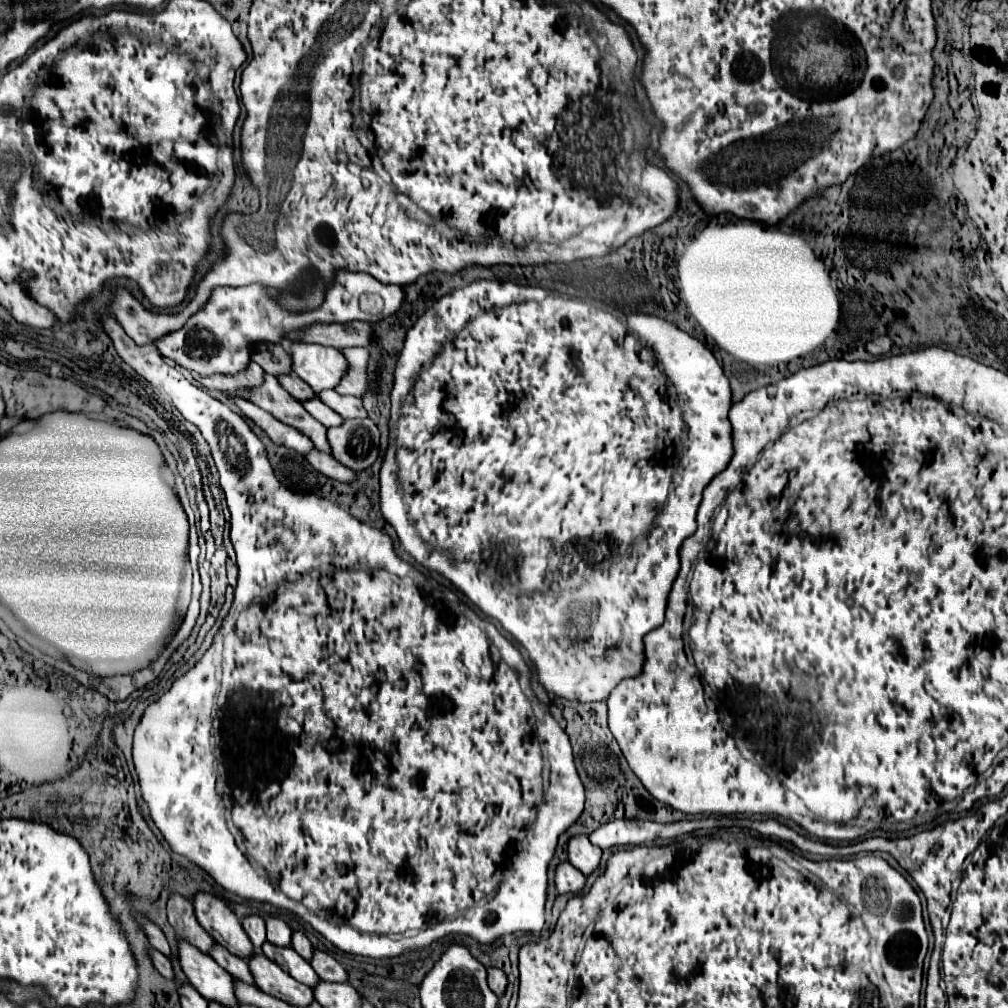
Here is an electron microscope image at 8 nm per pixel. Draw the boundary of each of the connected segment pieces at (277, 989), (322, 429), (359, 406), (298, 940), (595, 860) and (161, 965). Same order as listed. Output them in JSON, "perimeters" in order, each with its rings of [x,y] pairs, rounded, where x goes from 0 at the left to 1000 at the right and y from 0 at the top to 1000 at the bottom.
{"perimeters":[[[[261,945],[251,947],[247,951],[247,959],[253,969],[253,975],[265,987],[275,989],[293,999],[305,999],[313,993],[309,979],[305,979],[305,977],[293,973],[291,969],[287,969],[285,965],[281,965],[281,961],[277,961],[277,957],[269,957],[269,953],[265,953],[265,949],[261,949]]],[[[263,372],[263,378],[259,384],[255,386],[247,386],[241,388],[239,392],[247,398],[251,398],[253,402],[257,402],[259,406],[267,408],[271,414],[275,414],[277,418],[299,426],[316,447],[328,449],[326,438],[324,438],[324,424],[316,422],[316,418],[313,418],[313,414],[309,414],[303,406],[301,400],[293,398],[275,378],[275,374],[271,372]]],[[[326,386],[326,388],[318,388],[316,396],[326,402],[332,410],[336,410],[340,416],[360,416],[364,414],[364,408],[360,406],[360,398],[356,394],[342,394],[336,392],[334,388]]],[[[293,924],[293,926],[291,926],[291,941],[293,941],[303,953],[309,953],[309,949],[311,949],[311,938],[307,936],[307,932],[305,932],[299,924]]],[[[574,828],[564,834],[564,856],[572,860],[578,868],[586,868],[592,864],[596,856],[598,844],[584,834],[584,830]]],[[[148,941],[148,947],[150,947],[150,951],[152,951],[152,957],[154,957],[154,961],[162,967],[162,969],[166,969],[166,971],[174,971],[174,965],[172,965],[172,957],[170,957],[170,953],[162,947],[162,945],[158,945],[156,941]]]]}

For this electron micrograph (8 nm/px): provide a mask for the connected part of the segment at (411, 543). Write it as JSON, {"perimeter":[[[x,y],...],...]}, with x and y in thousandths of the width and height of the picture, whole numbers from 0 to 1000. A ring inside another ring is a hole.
{"perimeter":[[[475,277],[461,287],[453,287],[447,293],[438,295],[406,326],[400,348],[396,352],[394,366],[391,368],[387,397],[387,426],[390,426],[394,419],[394,457],[392,457],[392,443],[386,443],[378,463],[378,509],[392,523],[402,547],[408,549],[420,563],[434,566],[441,574],[445,574],[483,612],[493,614],[499,620],[499,624],[507,628],[509,634],[523,646],[535,670],[537,680],[545,688],[551,688],[553,691],[564,695],[582,695],[582,697],[600,695],[618,672],[634,670],[640,654],[638,630],[650,624],[652,620],[656,620],[660,614],[662,590],[674,566],[674,543],[678,535],[688,531],[691,525],[689,511],[695,499],[695,489],[699,481],[711,469],[715,469],[725,457],[725,420],[721,416],[725,404],[725,384],[707,350],[701,344],[697,344],[691,336],[688,336],[686,332],[670,324],[668,320],[662,320],[660,316],[648,313],[638,311],[622,313],[610,304],[600,303],[600,301],[594,301],[592,307],[590,303],[585,303],[584,299],[580,300],[579,296],[565,296],[536,284]],[[670,382],[674,386],[674,400],[678,404],[666,396],[668,390],[672,388]],[[676,432],[680,432],[680,447],[674,455],[674,461],[668,461],[666,459],[668,441],[670,438],[676,436]],[[396,477],[402,487],[406,509],[400,497],[400,487],[396,485]],[[507,477],[511,477],[513,483],[503,483],[503,479]],[[489,537],[505,537],[505,541],[495,543]],[[507,545],[511,545],[511,555],[505,553]],[[479,551],[483,559],[487,557],[489,561],[495,561],[499,564],[503,563],[503,573],[492,563],[488,566],[479,566],[478,561],[476,561],[475,570],[474,562],[469,557],[473,559],[479,557]],[[555,568],[566,568],[566,576],[564,572],[561,572],[561,576],[557,578]]]}

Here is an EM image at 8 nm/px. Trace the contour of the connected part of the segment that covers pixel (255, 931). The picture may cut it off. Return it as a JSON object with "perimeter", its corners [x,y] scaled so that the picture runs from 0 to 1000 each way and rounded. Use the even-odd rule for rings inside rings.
{"perimeter":[[[247,908],[241,912],[241,922],[245,924],[253,943],[259,943],[259,938],[265,934],[263,932],[263,914],[257,908]]]}

